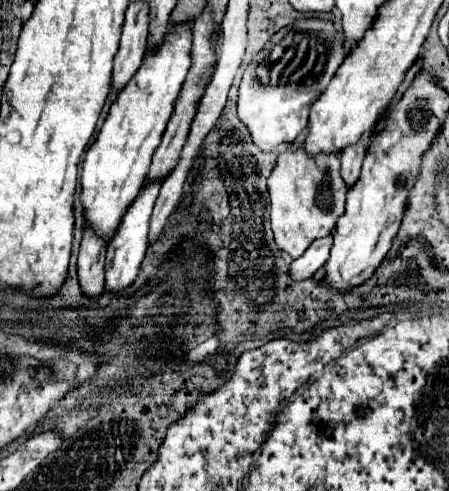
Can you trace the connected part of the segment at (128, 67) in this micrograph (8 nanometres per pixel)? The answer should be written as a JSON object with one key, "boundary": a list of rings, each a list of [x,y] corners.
{"boundary":[[[129,3],[121,45],[113,63],[113,93],[119,93],[143,63],[149,41],[149,5]]]}

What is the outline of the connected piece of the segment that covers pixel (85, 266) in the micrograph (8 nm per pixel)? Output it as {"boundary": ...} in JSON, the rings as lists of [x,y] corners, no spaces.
{"boundary":[[[89,227],[83,231],[79,261],[77,261],[77,275],[79,285],[85,297],[99,299],[105,285],[105,251],[107,243],[101,241]]]}

